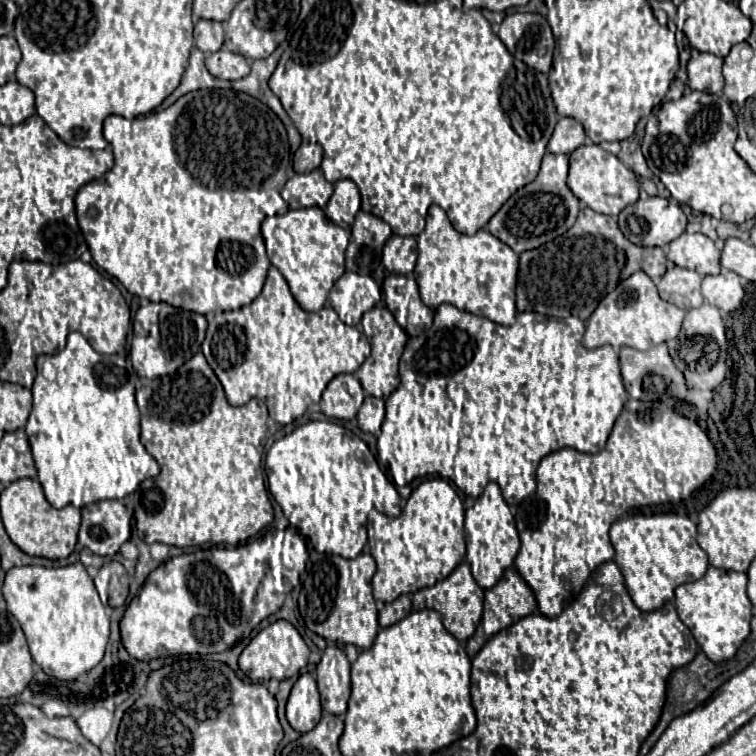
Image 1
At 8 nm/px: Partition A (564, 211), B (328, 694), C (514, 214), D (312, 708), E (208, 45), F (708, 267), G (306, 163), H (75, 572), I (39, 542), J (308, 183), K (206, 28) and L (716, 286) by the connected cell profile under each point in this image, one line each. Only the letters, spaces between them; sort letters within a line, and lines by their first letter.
A C
B
D
E K
F
G
H
I
J
L

